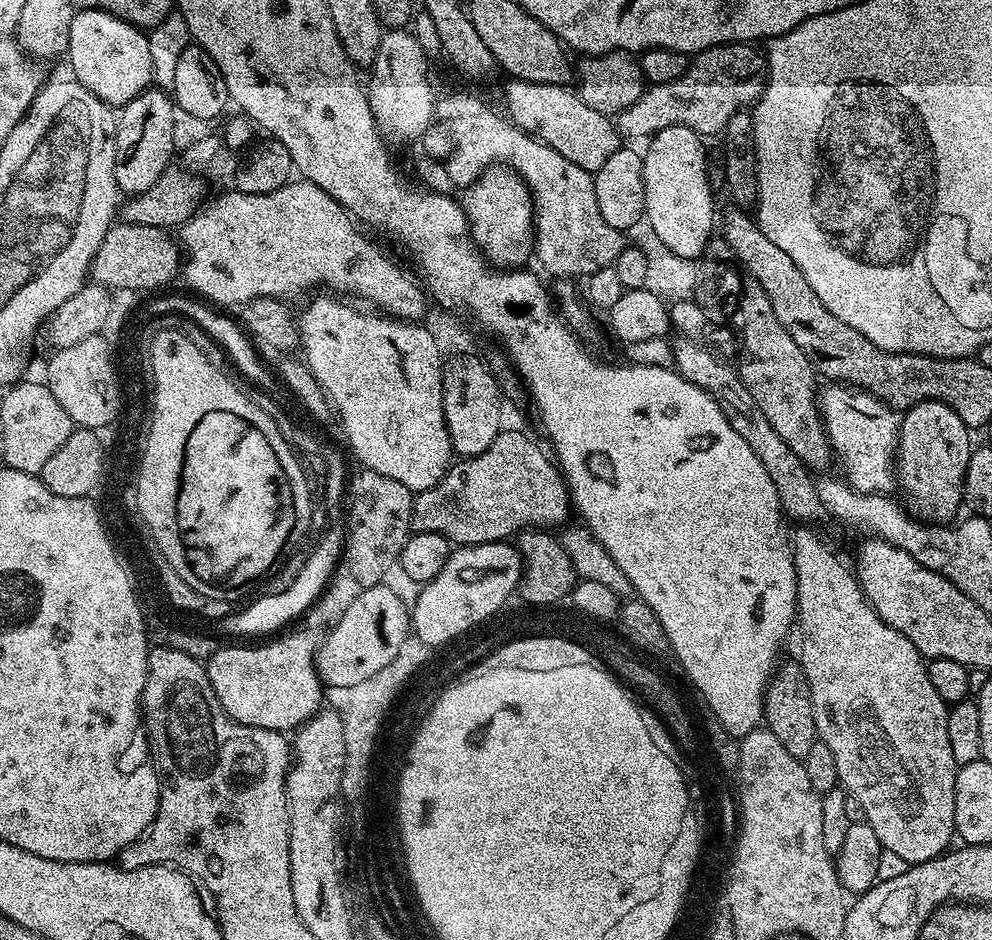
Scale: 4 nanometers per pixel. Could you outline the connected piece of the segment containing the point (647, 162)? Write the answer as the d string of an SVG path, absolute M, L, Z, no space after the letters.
M666 126L647 141L644 157L644 215L663 245L674 255L695 261L705 255L712 233L712 188L708 185L708 160L704 157L705 141L686 126Z

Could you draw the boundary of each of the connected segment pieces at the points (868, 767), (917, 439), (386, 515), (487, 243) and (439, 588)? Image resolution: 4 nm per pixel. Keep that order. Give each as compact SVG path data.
M796 526L791 529L790 543L792 557L794 558L794 574L796 575L796 590L794 599L796 602L796 614L798 628L800 624L800 657L798 663L804 670L804 676L808 680L810 698L814 706L814 722L816 723L816 735L834 754L834 762L838 765L838 778L844 792L849 796L858 798L862 805L864 820L878 834L878 842L883 851L890 854L898 854L908 865L921 864L932 860L935 856L943 856L949 851L951 840L956 836L956 823L954 822L954 782L956 781L956 769L954 754L950 751L950 737L946 730L948 721L949 705L945 704L934 686L930 683L930 674L925 657L920 655L919 650L898 630L886 626L882 618L870 606L870 602L864 597L864 591L860 583L856 581L856 573L851 567L848 568L832 553L832 548L815 532L812 526Z
M923 400L903 413L900 440L897 441L895 449L894 480L897 485L900 483L900 488L904 491L903 503L913 517L924 522L948 522L956 511L961 511L963 478L974 449L974 442L968 436L971 436L970 430L962 422L962 418L958 418L953 408L937 400Z
M360 470L356 477L346 484L346 531L344 550L337 562L331 581L311 607L311 615L320 616L328 612L329 621L335 622L358 598L358 594L366 594L375 584L385 579L391 568L397 567L402 546L406 546L409 536L413 535L412 501L414 493L402 482L394 482L394 478L386 478L386 474Z
M496 164L485 169L479 179L469 185L461 196L463 198L460 198L460 205L467 216L469 236L484 258L497 267L510 270L527 265L524 263L533 257L535 247L535 208L527 184L510 168Z
M511 543L466 544L457 547L449 555L446 566L438 570L438 574L430 583L423 585L416 596L416 605L410 608L410 628L415 636L430 645L448 644L455 636L468 632L479 620L492 616L508 600L508 595L517 591L522 575L520 553Z

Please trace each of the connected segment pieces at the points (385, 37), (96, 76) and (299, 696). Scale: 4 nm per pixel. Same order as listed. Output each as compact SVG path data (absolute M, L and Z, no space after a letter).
M389 28L381 35L380 49L370 68L372 81L367 81L366 84L370 110L374 114L381 133L385 130L422 130L425 133L433 127L438 96L437 93L432 93L432 84L428 81L428 64L430 64L430 58L423 52L412 30Z
M82 8L73 15L67 60L75 80L86 86L90 94L113 106L128 104L153 83L147 35L122 18L97 8Z
M292 632L289 636L284 635L286 634L277 635L268 640L269 644L260 644L257 648L220 646L214 655L208 657L206 667L210 686L214 686L214 694L230 719L246 726L292 734L303 728L309 718L321 711L325 689L322 687L319 673L316 672L318 636L316 640L312 632Z

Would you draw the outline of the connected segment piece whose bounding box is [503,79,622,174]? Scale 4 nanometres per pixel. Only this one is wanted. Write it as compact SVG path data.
M509 79L507 83L504 88L505 109L503 108L507 119L546 146L558 150L558 154L562 154L566 162L574 162L574 166L582 166L582 170L595 174L622 147L622 137L616 129L613 117L598 114L598 110L586 106L586 102L582 102L575 91L570 92L569 87L561 84L528 84L525 80L514 79Z

